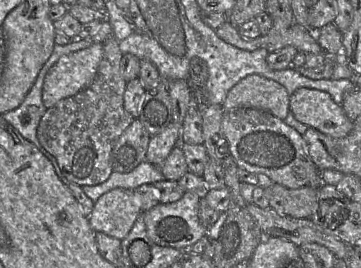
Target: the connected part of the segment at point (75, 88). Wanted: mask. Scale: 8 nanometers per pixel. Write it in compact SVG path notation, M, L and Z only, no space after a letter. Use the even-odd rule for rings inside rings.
M93 43L88 48L62 56L45 76L43 105L51 108L85 90L95 79L102 57L102 43Z

